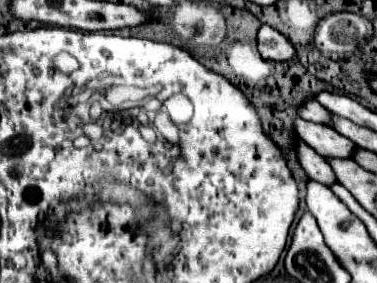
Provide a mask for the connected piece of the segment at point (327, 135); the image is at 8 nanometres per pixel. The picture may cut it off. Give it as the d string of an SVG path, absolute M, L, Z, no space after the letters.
M297 119L297 135L319 155L329 159L351 159L357 145L351 139L345 139L335 129Z

